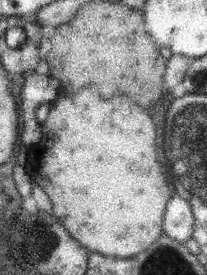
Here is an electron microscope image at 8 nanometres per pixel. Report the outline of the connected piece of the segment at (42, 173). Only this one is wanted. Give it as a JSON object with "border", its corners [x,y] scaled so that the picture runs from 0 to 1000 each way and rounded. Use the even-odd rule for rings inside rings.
{"border":[[[401,324],[362,345],[266,367],[198,469],[188,520],[130,535],[150,556],[169,549],[140,578],[159,607],[150,658],[208,680],[208,702],[246,731],[256,782],[382,891],[430,905],[425,916],[604,942],[710,905],[749,869],[787,855],[783,782],[816,709],[841,713],[836,676],[797,658],[778,600],[758,593],[749,462],[729,433],[652,375],[633,375],[604,353],[536,349],[527,360],[478,360],[478,345],[449,324]],[[353,476],[401,476],[401,491],[362,498]]]}

